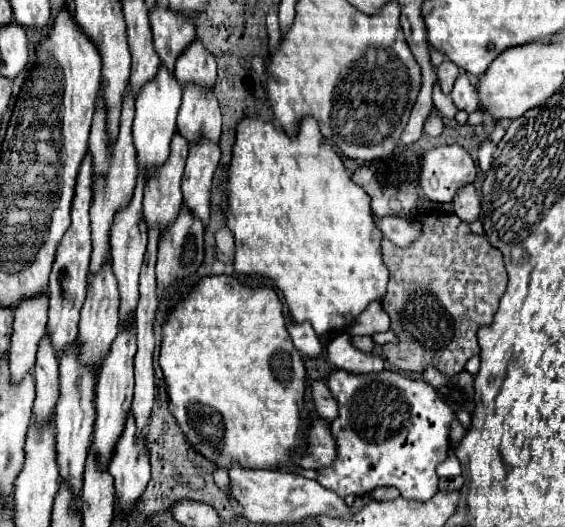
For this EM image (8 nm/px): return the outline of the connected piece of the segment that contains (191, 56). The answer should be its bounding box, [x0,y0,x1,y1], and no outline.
[175,39,217,89]

